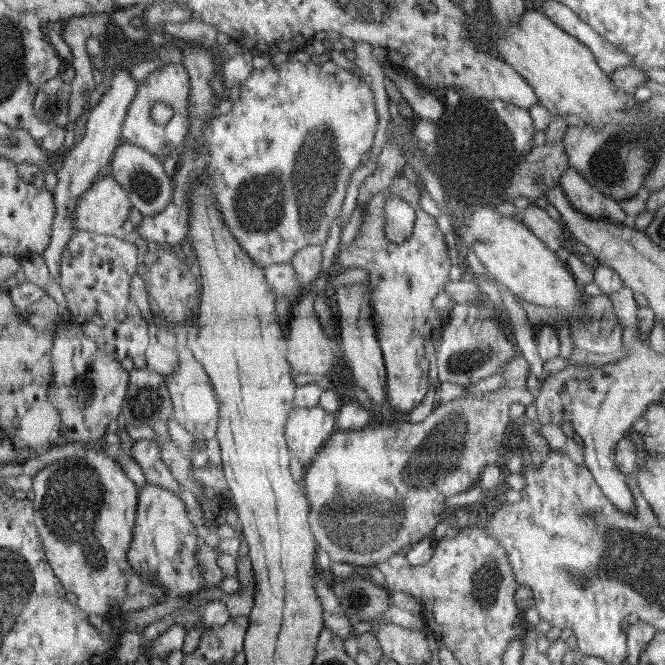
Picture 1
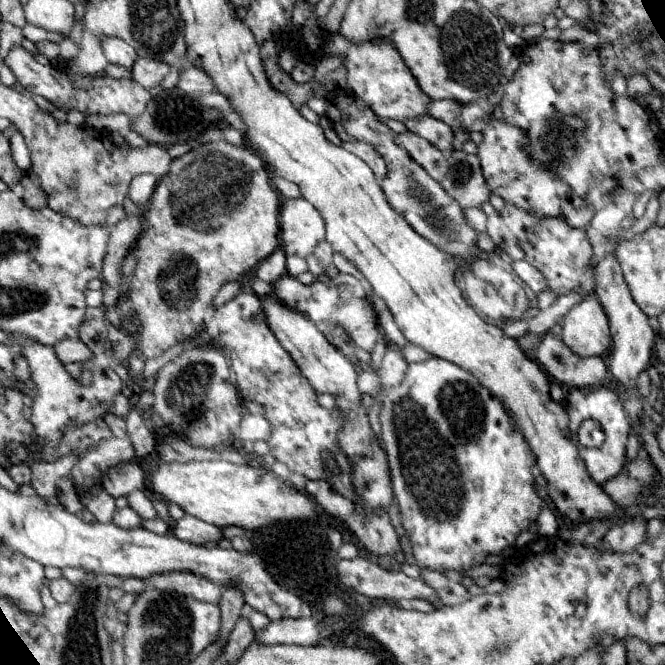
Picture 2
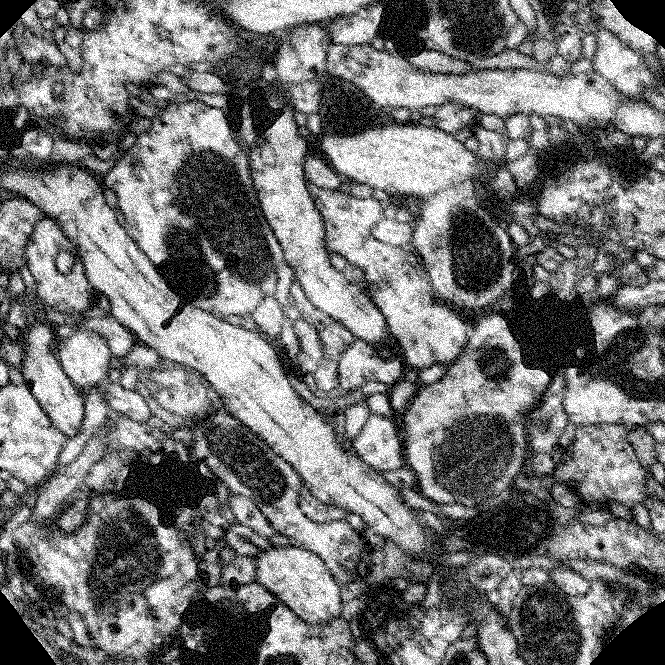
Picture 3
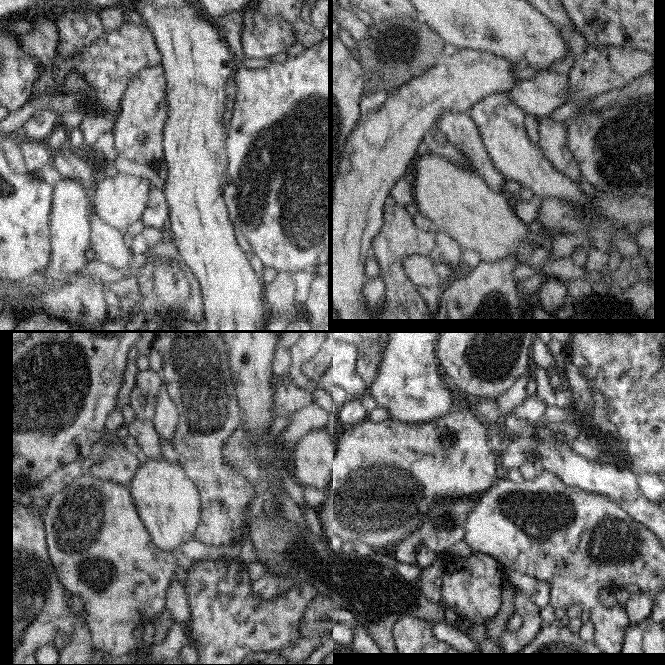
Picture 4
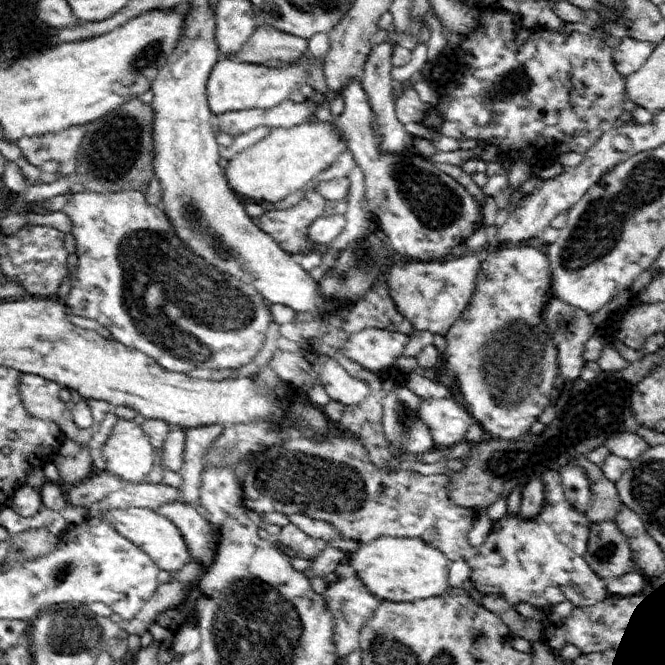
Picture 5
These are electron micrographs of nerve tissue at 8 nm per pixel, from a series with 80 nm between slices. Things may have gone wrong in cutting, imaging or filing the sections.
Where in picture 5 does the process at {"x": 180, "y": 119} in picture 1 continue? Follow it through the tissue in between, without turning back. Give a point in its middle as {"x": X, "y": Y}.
{"x": 44, "y": 397}

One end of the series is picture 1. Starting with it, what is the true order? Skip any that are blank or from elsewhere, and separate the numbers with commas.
1, 2, 3, 4, 5

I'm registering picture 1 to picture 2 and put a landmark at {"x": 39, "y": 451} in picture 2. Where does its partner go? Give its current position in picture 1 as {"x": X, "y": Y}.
{"x": 645, "y": 379}

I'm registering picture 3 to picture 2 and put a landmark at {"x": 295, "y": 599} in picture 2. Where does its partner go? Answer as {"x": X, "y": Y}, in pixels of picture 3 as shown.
{"x": 341, "y": 64}

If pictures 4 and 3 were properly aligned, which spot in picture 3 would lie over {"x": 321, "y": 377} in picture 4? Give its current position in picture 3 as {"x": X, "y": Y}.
{"x": 341, "y": 384}

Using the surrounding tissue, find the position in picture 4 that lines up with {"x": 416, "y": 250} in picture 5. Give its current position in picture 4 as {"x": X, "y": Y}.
{"x": 443, "y": 359}

